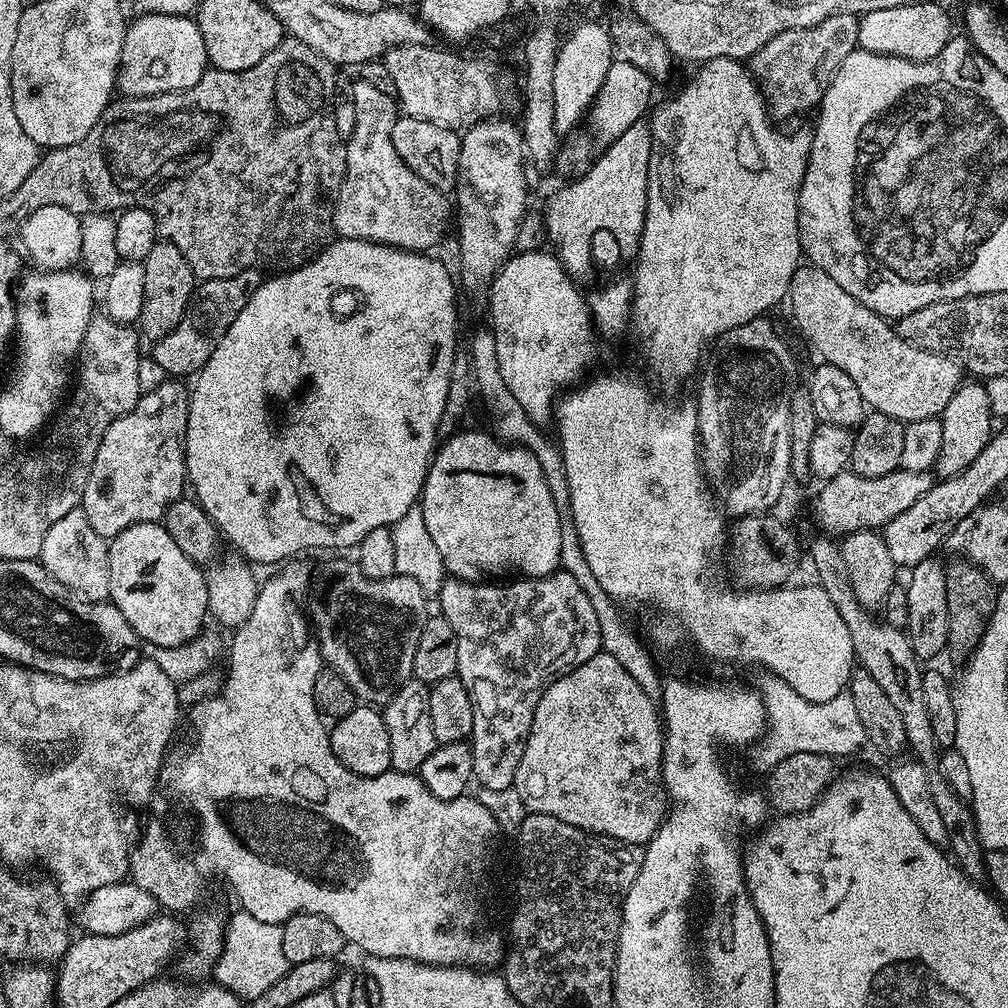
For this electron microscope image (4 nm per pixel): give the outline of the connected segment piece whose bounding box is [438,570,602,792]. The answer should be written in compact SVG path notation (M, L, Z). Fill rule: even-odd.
M557 570L549 576L516 578L511 582L473 582L445 579L440 587L439 615L454 626L454 638L458 642L458 666L456 675L466 686L474 710L474 726L470 743L475 783L488 792L504 792L513 787L518 774L518 762L522 762L522 750L534 722L534 710L542 694L555 680L570 674L582 662L594 658L601 651L602 626L594 602L578 586L578 578L569 572Z

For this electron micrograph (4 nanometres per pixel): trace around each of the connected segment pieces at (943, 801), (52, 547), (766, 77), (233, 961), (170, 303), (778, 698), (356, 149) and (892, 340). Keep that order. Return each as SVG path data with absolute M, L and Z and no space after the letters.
M816 534L812 545L807 545L806 556L812 559L812 568L816 571L815 583L834 602L842 622L846 622L846 630L850 630L850 642L856 651L856 660L859 667L882 686L882 690L890 698L891 704L902 714L902 723L906 729L908 748L913 752L929 771L930 790L934 794L934 804L942 814L942 822L946 822L946 830L950 837L950 852L957 864L964 869L967 876L980 878L985 875L985 849L982 847L979 836L976 835L976 815L972 813L969 801L963 800L946 782L946 778L939 770L941 748L934 738L934 726L930 726L930 713L926 711L926 697L922 690L924 668L922 662L914 654L912 644L908 640L905 629L895 628L887 624L879 615L864 609L862 602L854 595L854 586L850 586L850 574L846 574L846 562L842 558L839 543L831 535Z
M83 507L70 510L46 530L38 563L62 586L76 592L85 600L107 601L110 597L110 566L108 565L108 540L90 526Z
M834 14L834 18L826 18L826 22L818 22L818 26L806 26L802 30L782 30L782 34L774 34L774 38L770 38L770 42L762 46L762 50L753 54L746 67L764 93L764 102L768 105L771 115L788 120L791 116L800 116L803 112L811 113L819 109L838 66L842 66L846 54L858 47L859 29L860 22L857 17L850 14Z
M243 910L237 913L236 920L229 919L226 924L224 953L221 954L218 965L218 982L235 996L251 998L270 990L270 986L282 978L290 965L286 954L282 954L284 929L281 925L258 922L254 914Z
M161 239L153 244L142 265L145 270L145 300L138 328L145 337L149 336L149 341L155 342L161 336L170 334L174 326L178 326L184 311L188 309L188 303L192 301L192 293L196 291L198 281L192 273L190 262L186 262L186 257L182 255L182 250L178 250L178 246L169 240Z
M771 674L761 677L758 691L764 703L766 727L758 742L750 748L754 771L767 774L790 754L822 754L841 758L852 756L859 750L862 733L858 713L854 710L854 698L850 698L847 691L840 692L828 702L816 704L813 700L802 698L782 678Z
M357 79L354 83L354 104L350 109L352 115L352 141L347 141L347 174L344 185L334 210L332 226L337 237L345 240L373 240L375 244L390 244L393 248L404 248L408 252L427 253L443 238L449 235L450 225L454 220L454 208L449 197L439 192L430 182L418 176L398 156L394 148L392 131L398 115L398 104L390 94L382 94L370 82Z
M801 266L788 287L787 303L792 303L792 316L800 332L812 343L814 351L825 364L838 366L838 370L850 374L854 386L862 393L865 405L871 411L890 414L895 420L921 420L931 416L939 417L946 410L946 402L954 398L962 383L962 369L950 356L930 350L922 350L902 338L898 338L895 327L885 317L874 314L858 298L850 298L830 274L815 266Z

